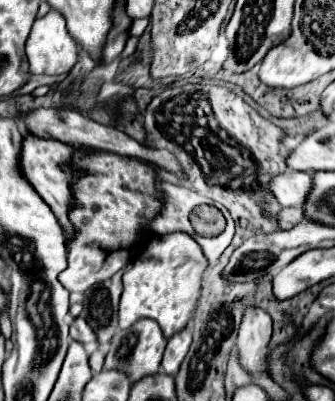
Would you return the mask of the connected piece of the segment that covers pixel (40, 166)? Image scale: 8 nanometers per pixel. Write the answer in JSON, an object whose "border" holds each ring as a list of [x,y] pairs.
{"border":[[[24,131],[24,139],[22,139],[22,149],[20,149],[20,157],[18,157],[18,167],[20,167],[20,173],[22,177],[32,185],[32,189],[46,201],[46,205],[54,211],[56,219],[60,221],[64,233],[66,233],[66,239],[74,239],[76,235],[76,229],[74,225],[70,223],[68,219],[68,211],[74,207],[74,199],[72,199],[72,181],[82,177],[82,167],[76,167],[74,165],[74,153],[78,149],[72,147],[72,145],[66,145],[62,141],[52,141],[52,139],[42,139],[42,137],[36,137],[28,131]]]}

